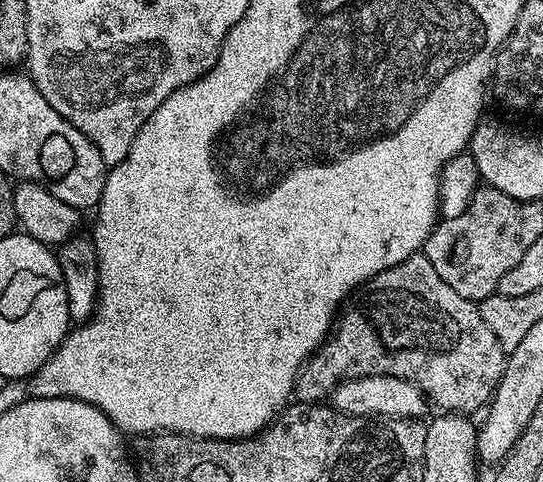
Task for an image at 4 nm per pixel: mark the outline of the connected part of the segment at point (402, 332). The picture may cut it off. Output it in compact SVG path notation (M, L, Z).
M419 252L408 256L408 260L396 264L384 272L380 272L376 277L369 278L365 284L358 287L356 297L345 303L344 309L340 314L340 321L333 327L332 333L327 337L326 341L311 354L310 359L302 366L302 369L299 370L298 378L294 382L293 397L297 399L298 402L318 404L323 400L329 399L331 395L333 395L336 387L346 381L347 378L396 376L397 378L408 380L414 386L419 386L427 399L429 399L433 405L435 402L435 404L439 406L437 408L439 411L470 416L473 415L473 410L480 409L479 411L481 411L483 407L489 403L490 399L494 397L494 389L498 387L498 381L502 379L502 370L506 366L506 359L507 355L504 353L502 345L498 343L496 336L492 336L492 328L488 328L488 324L484 324L477 305L469 302L464 296L460 296L460 292L455 292L453 288L448 288L448 284L444 284L444 280L440 280L440 272L436 272L436 268L432 268L432 264L426 258L425 253Z

